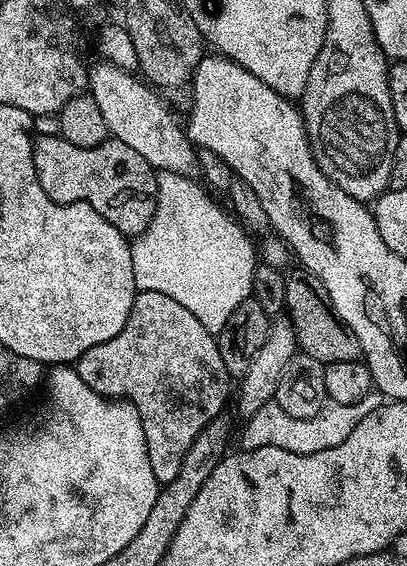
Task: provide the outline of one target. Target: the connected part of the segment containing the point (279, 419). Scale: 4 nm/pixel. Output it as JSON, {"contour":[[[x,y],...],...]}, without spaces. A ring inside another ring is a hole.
{"contour":[[[375,389],[364,397],[364,401],[356,401],[352,405],[340,405],[339,403],[327,402],[326,406],[316,413],[316,417],[301,419],[300,417],[288,417],[284,409],[273,401],[261,406],[248,420],[245,420],[242,431],[241,446],[245,450],[260,449],[261,447],[275,447],[276,449],[288,449],[292,453],[320,453],[320,449],[332,449],[340,445],[360,425],[360,421],[370,411],[381,407],[384,396],[381,391]]]}

